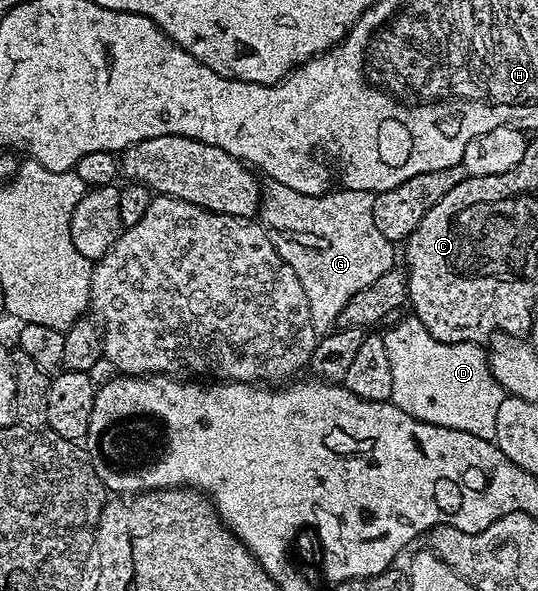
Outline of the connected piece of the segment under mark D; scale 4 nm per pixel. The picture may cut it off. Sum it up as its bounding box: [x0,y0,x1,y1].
[383,315,506,441]

